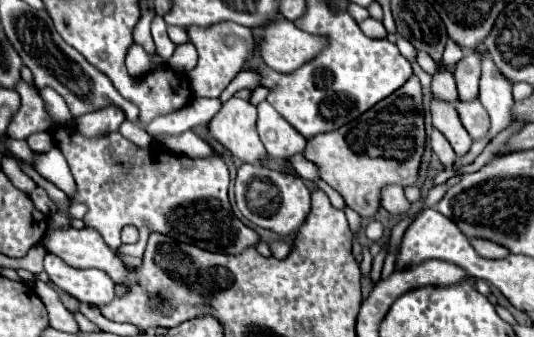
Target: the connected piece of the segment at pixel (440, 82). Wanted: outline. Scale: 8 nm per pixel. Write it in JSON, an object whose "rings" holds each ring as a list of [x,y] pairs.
{"rings":[[[438,71],[432,79],[432,95],[438,101],[446,101],[446,103],[454,103],[458,99],[456,93],[456,81],[454,75],[450,71]]]}

